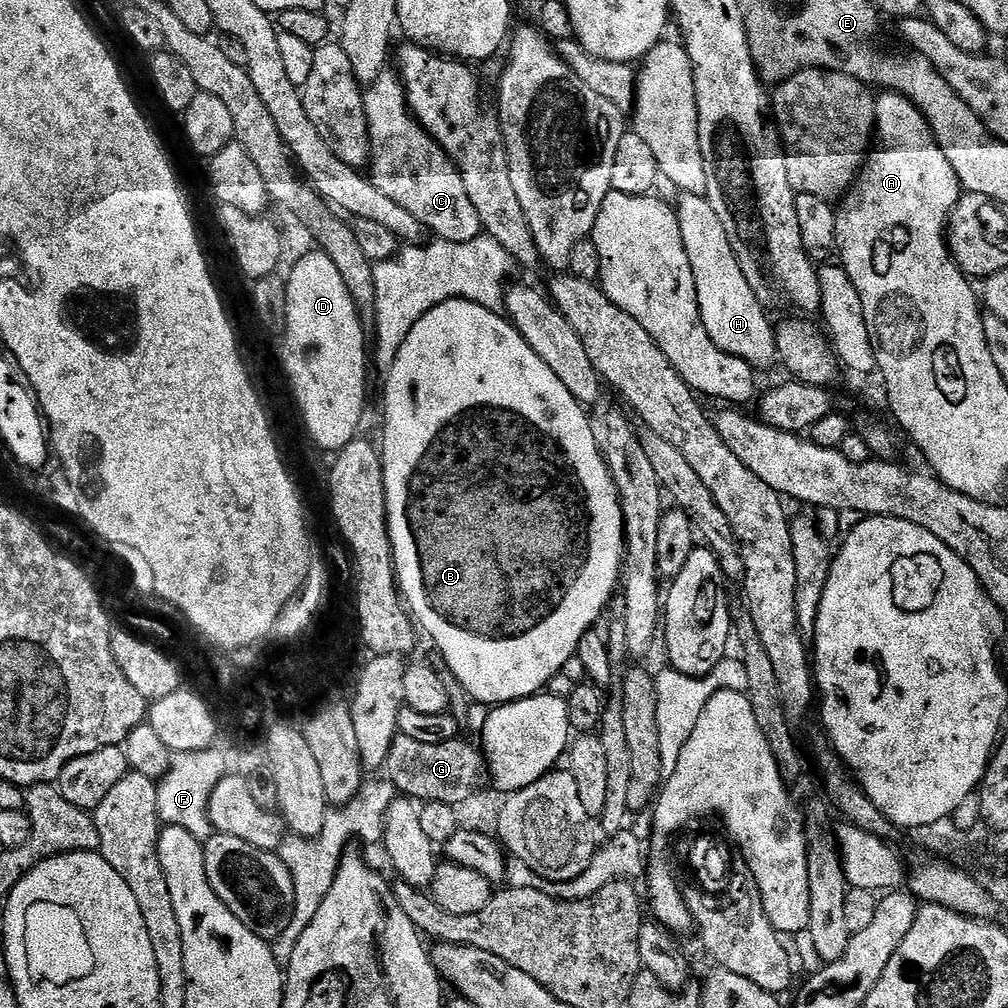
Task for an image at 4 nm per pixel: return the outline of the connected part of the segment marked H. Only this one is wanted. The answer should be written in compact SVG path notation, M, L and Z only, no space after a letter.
M689 192L683 193L679 198L681 200L678 202L675 201L674 207L676 209L676 217L678 218L678 226L682 230L682 246L686 246L686 258L690 258L690 270L694 270L694 286L698 294L698 310L702 318L702 326L706 326L706 334L710 334L714 346L718 346L726 354L742 358L747 364L752 365L753 369L761 370L760 368L768 368L772 363L775 365L778 357L776 355L776 333L774 331L773 321L768 321L770 319L769 313L754 298L754 294L750 290L750 286L738 266L738 258L730 246L730 238L726 238L726 230L722 230L722 222L718 222L718 214L714 214L714 206L710 206L710 202L704 196L695 196Z

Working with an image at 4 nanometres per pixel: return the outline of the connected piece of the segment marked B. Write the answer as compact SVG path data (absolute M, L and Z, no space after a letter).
M447 300L434 310L430 310L421 320L406 334L406 342L398 350L394 358L392 368L386 374L388 380L384 384L384 444L382 443L382 459L384 461L384 493L386 494L386 510L388 511L388 537L392 543L392 563L396 570L398 587L414 617L415 623L428 631L430 639L436 643L436 648L440 651L440 656L445 660L447 671L451 672L457 684L473 701L487 706L499 706L502 704L511 704L513 700L524 700L527 696L535 696L544 688L552 679L559 677L566 662L577 655L582 638L587 632L593 631L597 627L596 623L600 620L600 615L604 612L604 607L612 600L612 594L617 593L618 585L622 580L622 565L624 563L624 515L620 499L616 493L616 487L612 481L612 475L608 472L608 463L604 461L604 455L600 452L600 447L596 444L596 439L592 433L592 421L585 405L580 404L558 382L558 374L530 350L530 346L522 338L522 334L511 322L509 322L499 311L483 308L469 300Z

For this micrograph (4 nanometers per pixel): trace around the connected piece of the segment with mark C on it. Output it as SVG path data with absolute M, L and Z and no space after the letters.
M385 70L363 89L364 113L368 123L370 179L386 198L410 210L419 224L437 240L470 242L482 235L478 210L466 194L462 174L451 157L444 153L436 139L425 132L416 117L408 111L400 77Z

